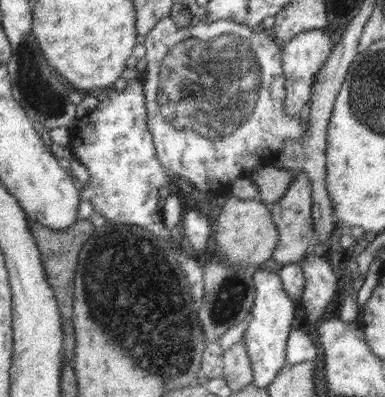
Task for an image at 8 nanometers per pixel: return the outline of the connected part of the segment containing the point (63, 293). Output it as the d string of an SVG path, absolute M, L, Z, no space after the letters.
M27 216L28 227L38 246L41 262L45 269L46 279L49 286L54 290L55 300L61 312L61 328L64 334L63 354L72 364L75 348L75 331L73 330L73 293L75 269L78 261L78 254L81 252L91 236L95 234L97 228L88 219L77 219L69 228L65 230L53 230L43 226L37 221L31 220Z

